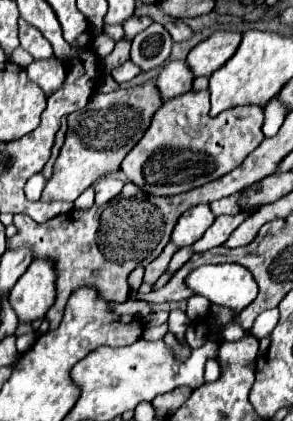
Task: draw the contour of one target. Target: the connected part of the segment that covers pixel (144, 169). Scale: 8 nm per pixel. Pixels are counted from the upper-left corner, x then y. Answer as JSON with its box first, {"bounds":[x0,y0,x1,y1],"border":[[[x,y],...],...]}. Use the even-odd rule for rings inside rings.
{"bounds":[121,90,263,196],"border":[[[209,90],[201,92],[185,92],[181,96],[175,96],[171,100],[163,100],[161,108],[153,114],[149,128],[145,130],[141,142],[135,144],[135,148],[123,158],[121,170],[127,176],[129,182],[137,184],[139,188],[145,188],[149,194],[157,196],[175,196],[187,190],[193,190],[197,186],[203,186],[211,180],[217,180],[237,168],[247,154],[251,154],[257,144],[261,144],[261,124],[263,124],[263,110],[259,106],[235,106],[233,110],[225,110],[219,116],[209,116]]]}

